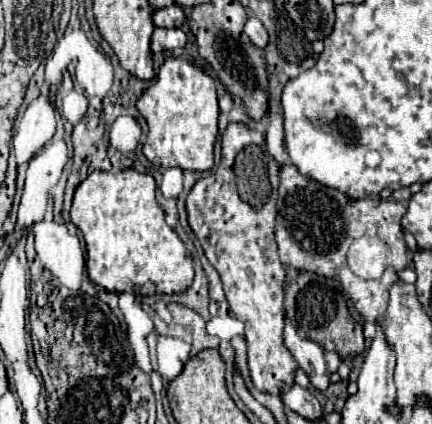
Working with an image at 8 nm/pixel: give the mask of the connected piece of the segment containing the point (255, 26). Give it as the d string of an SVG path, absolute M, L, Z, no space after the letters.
M248 17L248 21L246 21L246 25L244 25L244 31L246 31L246 35L250 37L250 41L254 43L254 45L258 45L258 47L266 47L266 43L268 43L268 33L266 33L266 29L264 29L264 25L256 19L256 17Z

